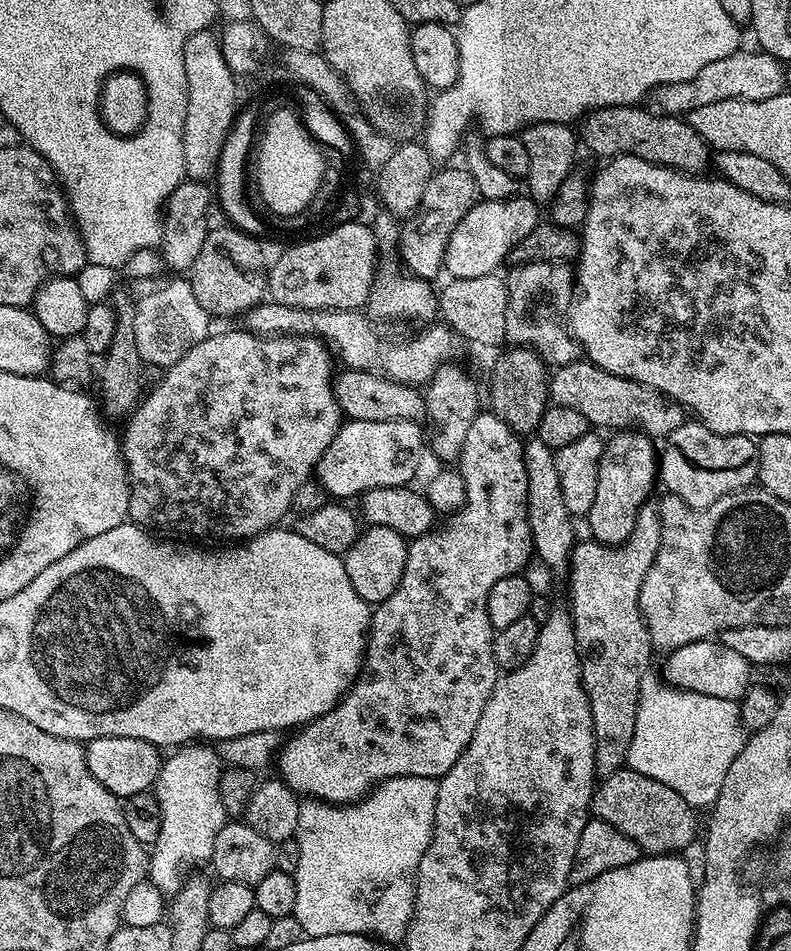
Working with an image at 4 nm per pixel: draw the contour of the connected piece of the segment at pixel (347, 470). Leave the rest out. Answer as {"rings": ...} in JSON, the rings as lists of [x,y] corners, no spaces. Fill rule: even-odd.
{"rings":[[[345,419],[341,423],[338,434],[334,434],[334,442],[330,442],[330,446],[326,446],[326,450],[322,454],[322,458],[316,463],[315,479],[320,479],[320,484],[329,492],[332,498],[348,498],[344,496],[359,497],[360,493],[366,490],[374,490],[378,486],[408,486],[413,483],[412,475],[416,472],[416,463],[420,460],[420,447],[425,447],[426,436],[420,433],[421,425],[414,420],[349,420]]]}

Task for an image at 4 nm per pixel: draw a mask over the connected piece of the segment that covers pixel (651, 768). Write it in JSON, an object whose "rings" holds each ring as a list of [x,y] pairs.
{"rings":[[[646,674],[640,680],[634,738],[630,742],[627,767],[638,774],[646,774],[646,778],[654,778],[654,782],[662,782],[662,786],[670,786],[670,790],[686,798],[693,810],[707,809],[718,798],[718,790],[722,790],[722,782],[726,779],[726,770],[730,770],[730,762],[738,758],[746,739],[740,704],[726,698],[710,698],[710,694],[674,688],[659,675],[652,675]]]}

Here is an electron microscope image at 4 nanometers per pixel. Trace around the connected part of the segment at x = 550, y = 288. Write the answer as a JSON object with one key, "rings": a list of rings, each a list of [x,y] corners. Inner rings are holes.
{"rings":[[[535,260],[529,264],[518,264],[511,269],[512,273],[507,273],[506,283],[508,286],[508,301],[506,302],[506,334],[504,335],[505,341],[509,345],[517,348],[530,348],[532,351],[540,355],[541,360],[548,366],[559,366],[562,364],[569,364],[571,360],[577,359],[578,344],[573,339],[572,333],[569,331],[569,308],[574,299],[574,268],[571,263],[561,262],[558,260]]]}

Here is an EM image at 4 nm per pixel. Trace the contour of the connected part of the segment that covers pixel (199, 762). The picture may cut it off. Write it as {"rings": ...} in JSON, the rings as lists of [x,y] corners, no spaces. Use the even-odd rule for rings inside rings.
{"rings":[[[193,742],[177,747],[169,756],[172,757],[161,763],[160,776],[154,785],[154,795],[162,810],[162,830],[151,845],[146,873],[147,879],[163,894],[177,892],[195,864],[211,861],[214,838],[218,838],[218,830],[226,822],[219,792],[222,771],[219,751]]]}

